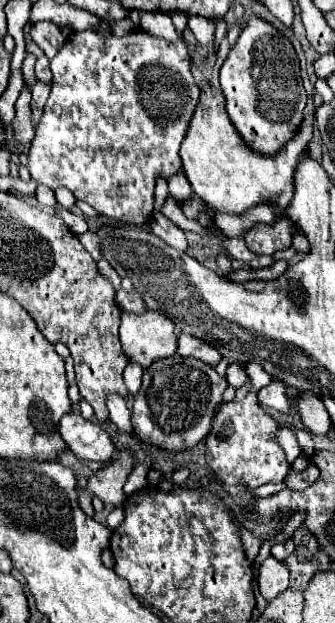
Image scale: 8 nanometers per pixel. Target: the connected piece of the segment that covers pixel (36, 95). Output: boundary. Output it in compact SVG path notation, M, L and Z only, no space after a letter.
M37 82L31 90L31 122L33 122L33 128L37 128L37 122L41 118L41 110L49 98L49 90L51 88L41 84L41 82Z

